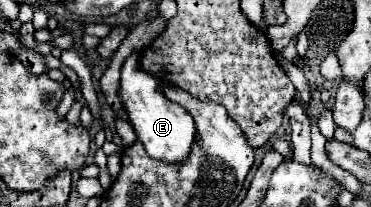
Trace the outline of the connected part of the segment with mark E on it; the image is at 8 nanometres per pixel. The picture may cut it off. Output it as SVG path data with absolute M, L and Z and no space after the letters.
M133 52L123 64L121 92L119 92L121 100L125 102L125 112L129 116L129 122L133 124L139 142L145 146L151 158L161 160L165 164L183 164L189 158L197 128L191 114L183 106L167 100L163 94L157 92L157 84L159 84L157 80L145 76L145 72L137 68L137 52Z

